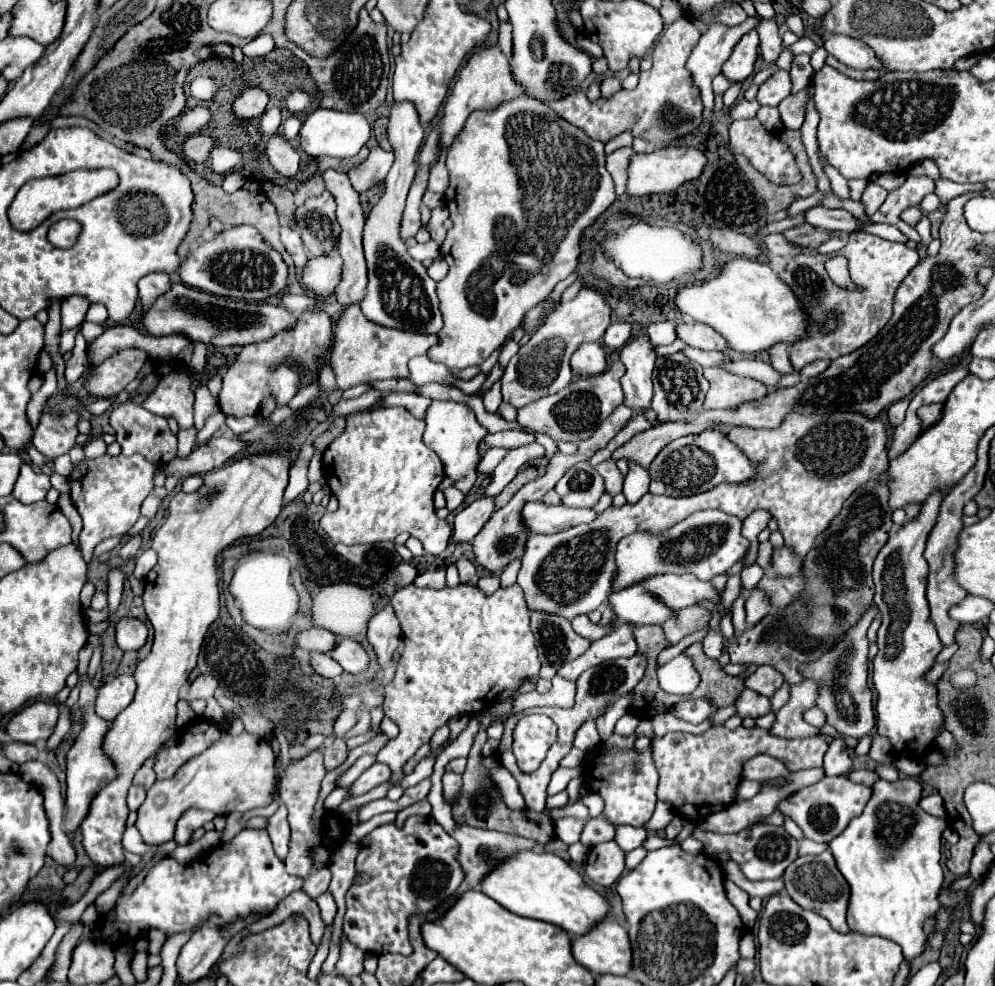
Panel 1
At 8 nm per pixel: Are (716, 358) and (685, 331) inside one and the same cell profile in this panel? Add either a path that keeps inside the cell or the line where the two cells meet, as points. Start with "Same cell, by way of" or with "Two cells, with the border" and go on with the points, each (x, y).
Two cells, with the border (686, 346), (694, 347), (703, 351), (725, 352)

